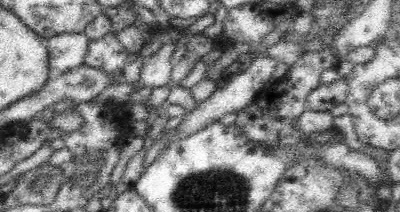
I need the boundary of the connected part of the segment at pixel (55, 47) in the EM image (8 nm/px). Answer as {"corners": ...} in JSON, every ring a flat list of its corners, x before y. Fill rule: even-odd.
{"corners":[[85,33,60,34,45,41,47,66,49,66,47,69,50,75,63,73,82,65,91,44]]}

